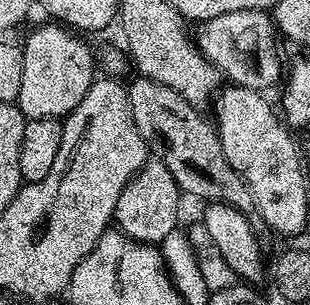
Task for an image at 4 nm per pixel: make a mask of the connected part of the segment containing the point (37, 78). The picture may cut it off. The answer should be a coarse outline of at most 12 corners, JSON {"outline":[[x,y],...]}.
{"outline":[[61,23],[21,42],[16,104],[65,118],[96,79],[96,53]]}

